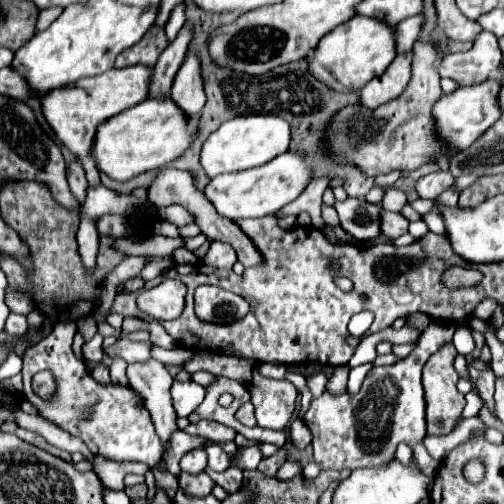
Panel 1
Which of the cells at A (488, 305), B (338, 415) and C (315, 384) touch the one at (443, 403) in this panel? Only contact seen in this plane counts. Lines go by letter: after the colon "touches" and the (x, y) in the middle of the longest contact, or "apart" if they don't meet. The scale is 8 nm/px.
A: apart
B: touches (423, 387)
C: apart

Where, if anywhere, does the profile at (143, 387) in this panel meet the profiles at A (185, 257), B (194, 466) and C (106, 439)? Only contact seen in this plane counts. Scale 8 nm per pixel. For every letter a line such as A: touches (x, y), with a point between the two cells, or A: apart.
A: apart
B: apart
C: touches (153, 423)

